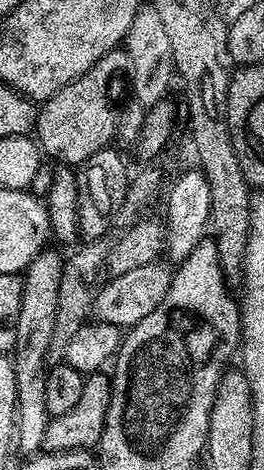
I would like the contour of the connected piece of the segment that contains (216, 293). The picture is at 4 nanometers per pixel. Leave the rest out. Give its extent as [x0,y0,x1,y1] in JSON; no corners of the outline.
[127,237,232,335]

